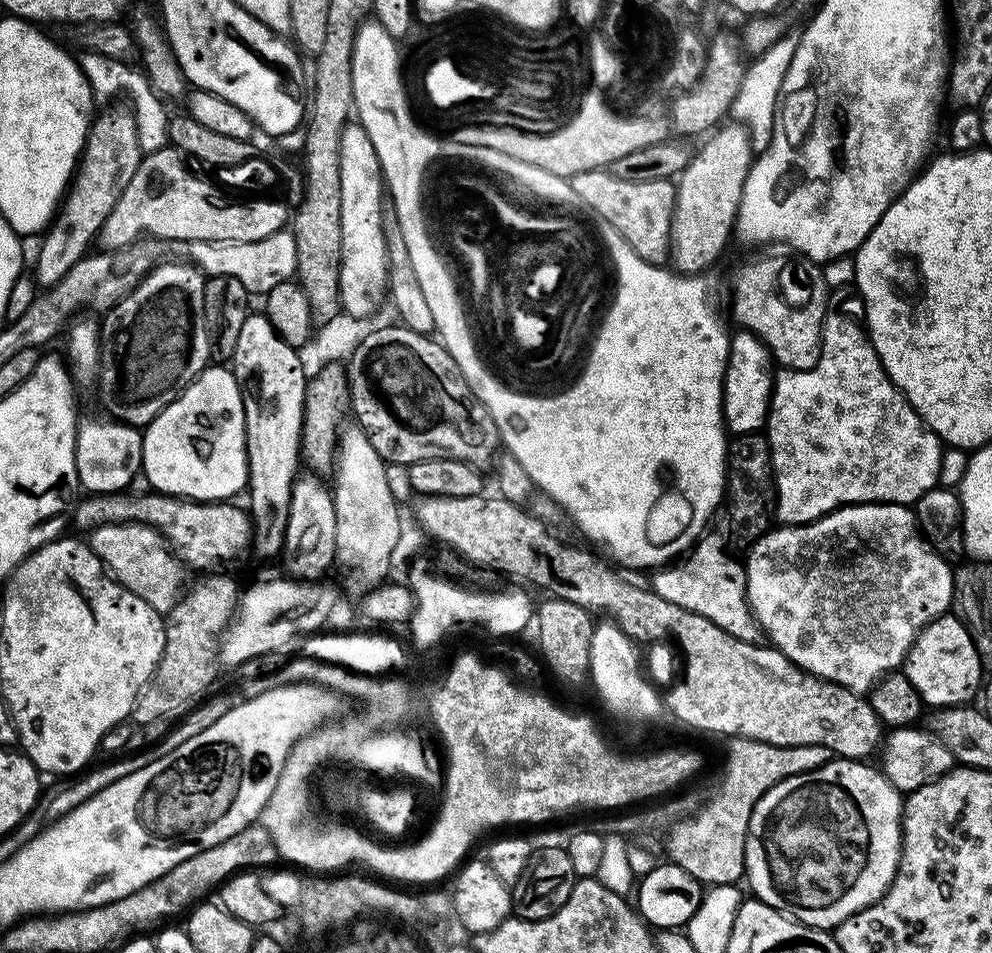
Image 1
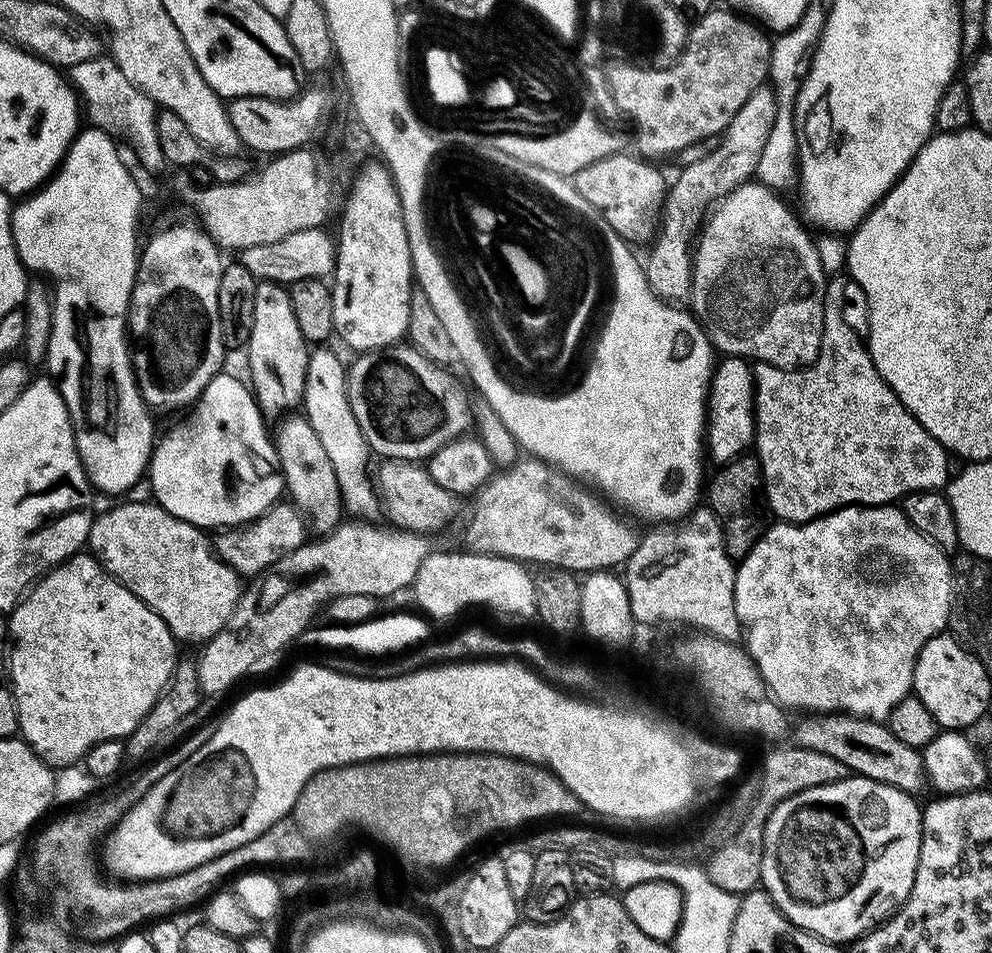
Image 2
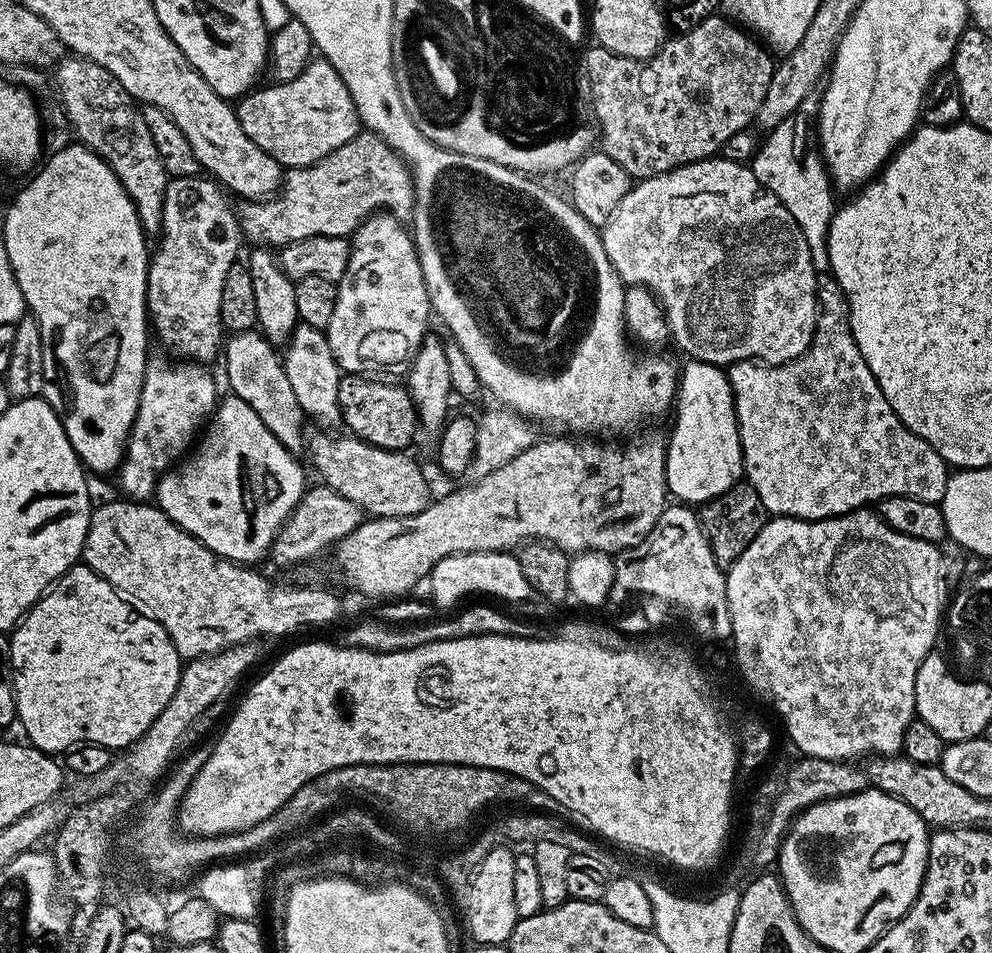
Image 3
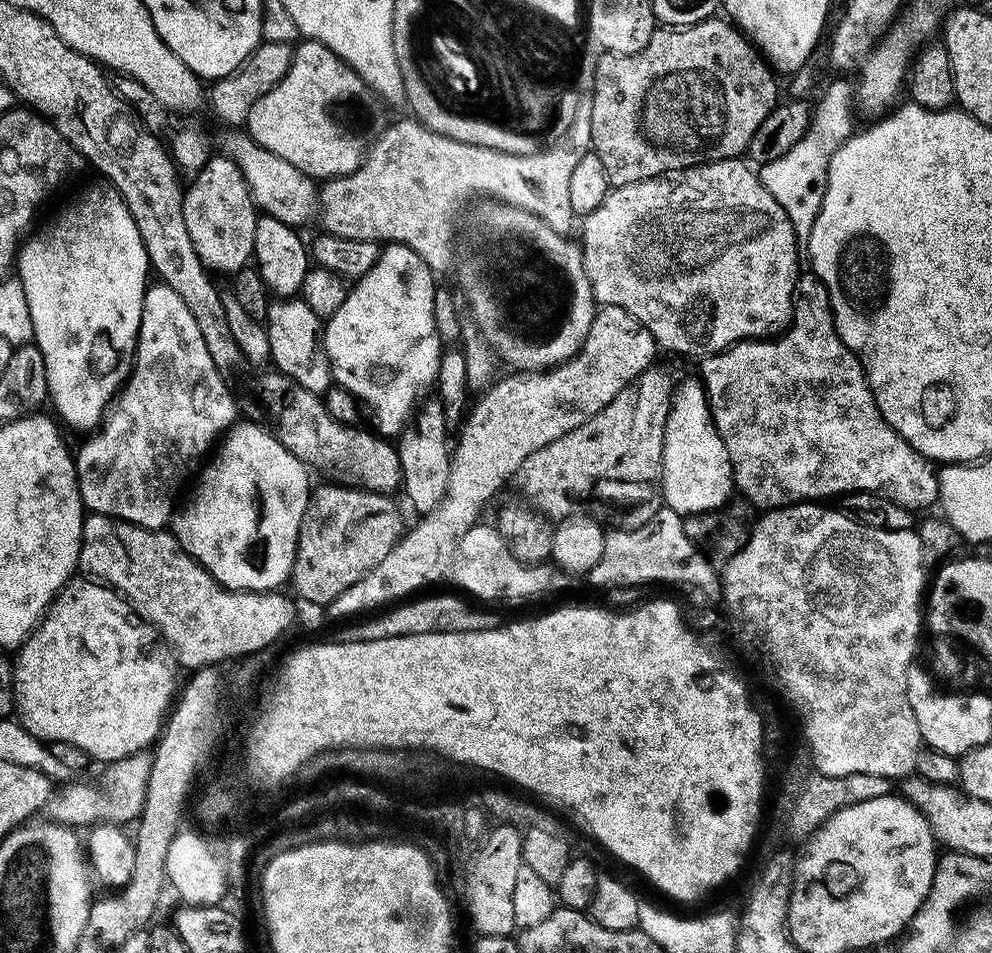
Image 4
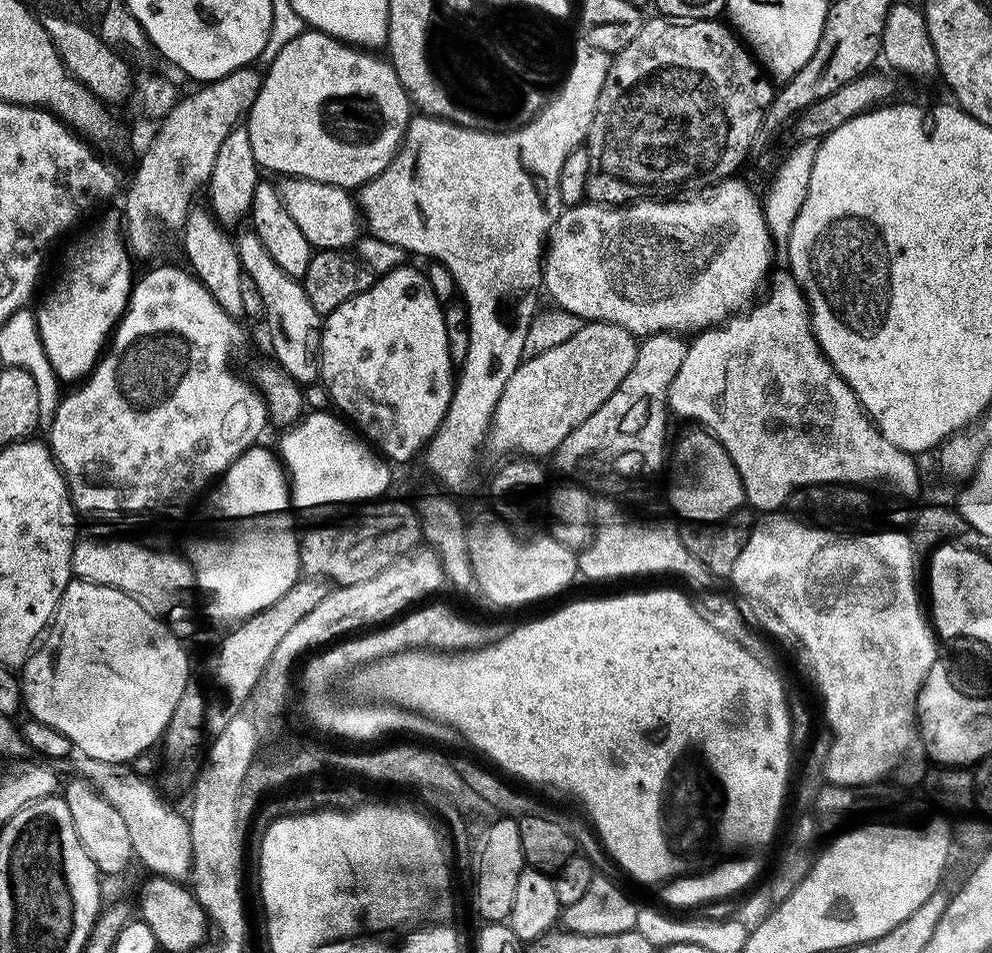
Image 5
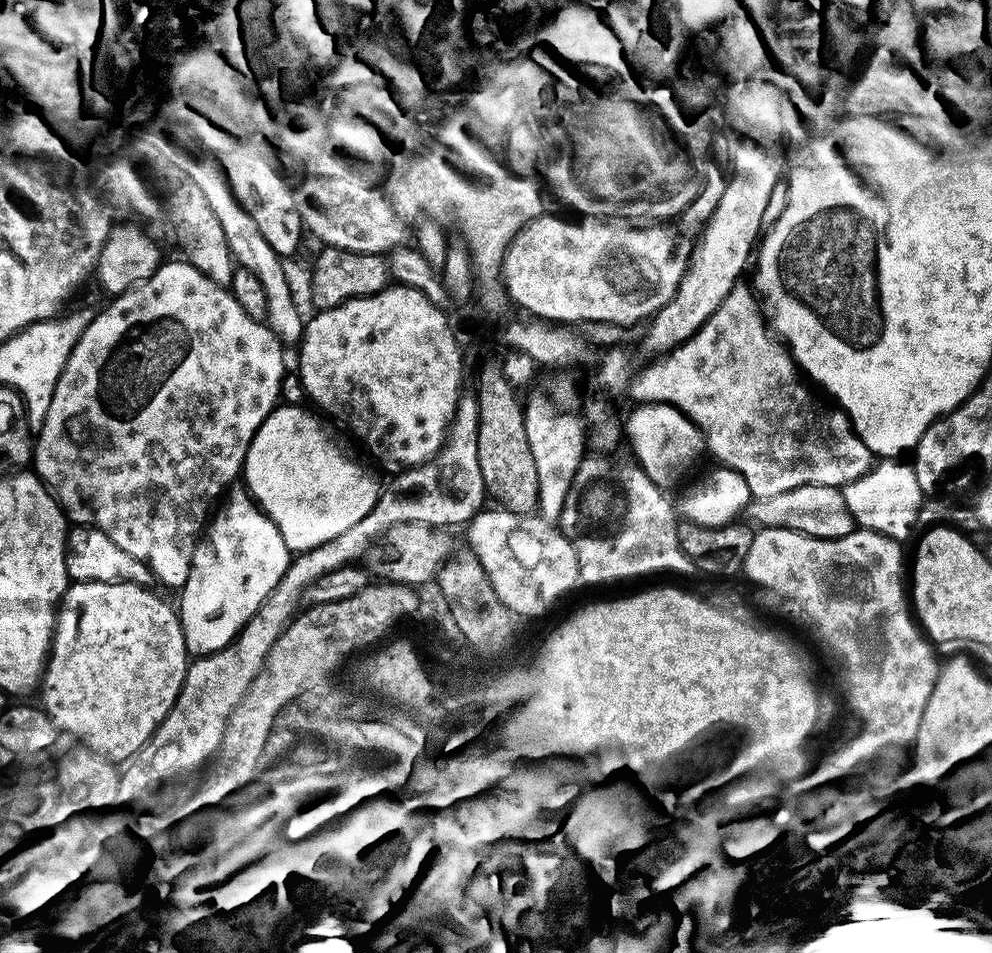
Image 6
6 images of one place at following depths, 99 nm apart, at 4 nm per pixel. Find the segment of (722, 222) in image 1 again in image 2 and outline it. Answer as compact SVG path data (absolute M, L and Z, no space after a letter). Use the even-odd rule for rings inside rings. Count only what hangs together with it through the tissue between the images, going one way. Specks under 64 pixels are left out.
M767 83L760 84L731 119L727 130L721 133L718 148L707 158L683 167L673 186L671 183L662 202L662 235L655 240L647 260L644 260L647 284L665 303L680 304L682 300L689 299L692 291L693 240L698 225L710 205L755 177L763 147L770 138L771 127L777 117L777 106L775 89Z

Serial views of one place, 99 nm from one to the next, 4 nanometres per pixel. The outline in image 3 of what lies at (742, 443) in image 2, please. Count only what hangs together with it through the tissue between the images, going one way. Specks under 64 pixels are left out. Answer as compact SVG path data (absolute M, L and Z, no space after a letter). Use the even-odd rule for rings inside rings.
M689 359L687 363L688 365L682 368L678 376L678 387L674 401L676 425L672 428L672 437L667 437L666 440L664 469L666 470L666 478L668 479L668 491L673 497L675 495L677 496L675 498L677 501L689 506L703 506L716 496L720 496L726 490L730 490L735 484L741 483L742 477L744 476L744 455L742 454L742 446L740 445L740 431L738 430L738 422L736 421L736 403L734 402L734 394L732 393L732 383L728 381L727 371L721 365L707 364L701 360Z

